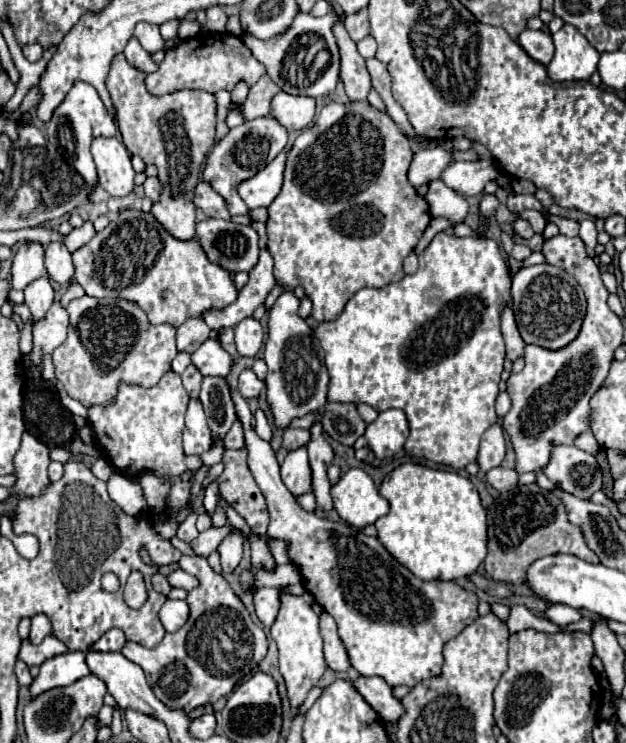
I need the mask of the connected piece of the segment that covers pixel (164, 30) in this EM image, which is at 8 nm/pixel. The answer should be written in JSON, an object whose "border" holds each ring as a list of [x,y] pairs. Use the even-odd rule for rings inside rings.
{"border":[[[172,19],[172,21],[166,21],[162,27],[160,27],[160,35],[168,41],[168,39],[176,39],[178,37],[178,27],[180,27],[180,23],[182,21],[176,21],[176,19]]]}

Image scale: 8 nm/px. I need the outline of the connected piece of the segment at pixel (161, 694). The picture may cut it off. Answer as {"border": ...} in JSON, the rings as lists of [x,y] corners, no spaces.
{"border":[[[184,555],[178,565],[182,571],[200,581],[198,589],[190,593],[208,591],[208,599],[194,599],[188,593],[186,601],[190,605],[190,617],[182,629],[176,633],[166,633],[154,649],[126,641],[122,655],[142,667],[148,685],[166,707],[190,713],[200,705],[214,703],[222,695],[228,695],[234,685],[264,659],[268,641],[264,631],[252,623],[244,603],[236,597],[228,581],[216,573],[204,557]]]}

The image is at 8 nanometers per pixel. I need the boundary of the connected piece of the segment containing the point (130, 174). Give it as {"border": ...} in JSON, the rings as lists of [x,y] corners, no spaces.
{"border":[[[100,137],[92,141],[92,157],[98,169],[98,185],[112,197],[124,197],[134,189],[134,169],[130,153],[116,137]]]}

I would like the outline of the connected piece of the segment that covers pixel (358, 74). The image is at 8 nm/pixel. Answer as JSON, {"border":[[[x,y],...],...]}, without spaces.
{"border":[[[340,21],[334,23],[332,31],[336,35],[338,49],[340,49],[340,81],[344,83],[346,95],[350,97],[350,101],[364,101],[368,95],[368,89],[372,87],[364,57],[358,53],[356,43],[348,37]]]}

